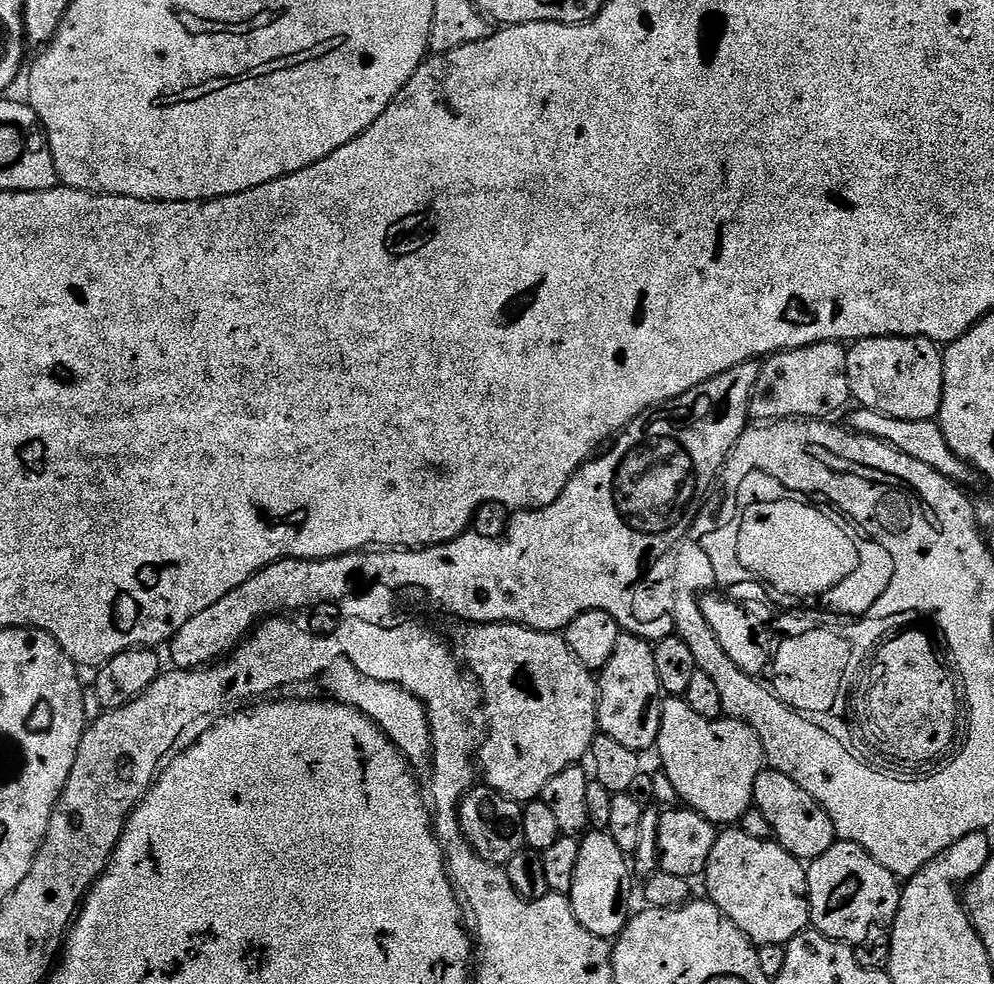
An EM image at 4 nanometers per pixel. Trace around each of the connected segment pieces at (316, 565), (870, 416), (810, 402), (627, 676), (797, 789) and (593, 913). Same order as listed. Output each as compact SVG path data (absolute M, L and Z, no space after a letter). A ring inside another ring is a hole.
M360 554L335 556L329 560L279 560L266 566L262 571L254 573L249 580L242 582L238 590L230 590L226 598L218 598L218 602L214 602L214 606L210 606L207 610L202 610L202 614L194 614L194 618L190 618L190 622L186 622L182 630L178 630L178 634L170 641L172 660L176 663L173 665L180 670L209 667L231 656L265 618L292 614L288 612L300 614L310 598L329 601L329 597L333 597L337 602L343 602L346 594L350 594L351 587L360 575L363 566L364 556Z
M859 406L853 407L847 416L846 424L851 431L856 432L859 436L869 436L875 440L881 440L884 444L888 444L894 450L898 450L910 458L918 458L918 462L926 462L926 466L930 466L954 484L969 486L968 484L978 480L976 469L962 458L958 458L954 454L954 450L950 450L950 442L946 442L946 434L942 434L940 425L936 420L890 418L890 414L878 414L878 410Z
M838 340L775 352L760 364L748 407L749 417L756 422L775 422L822 420L835 417L835 412L843 413L852 400L847 361L848 348Z
M622 634L610 662L598 673L600 697L596 707L599 731L614 738L621 746L641 754L655 749L660 733L662 693L658 682L658 669L654 666L655 647L641 636Z
M765 767L754 782L752 803L755 811L764 817L764 823L770 829L776 843L781 844L786 851L801 862L811 862L818 859L830 846L837 843L838 837L834 830L834 822L826 814L824 807L798 782L786 778L786 774L775 772L773 768Z
M589 831L580 840L578 870L574 870L574 886L570 897L572 913L586 930L590 930L590 934L605 938L619 936L630 919L628 899L632 896L632 880L633 865L629 857L618 850L618 842L614 842L608 832Z

